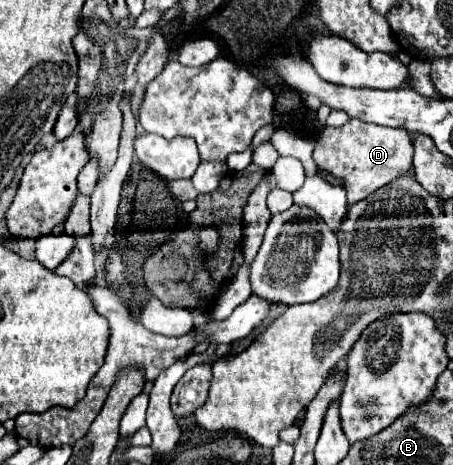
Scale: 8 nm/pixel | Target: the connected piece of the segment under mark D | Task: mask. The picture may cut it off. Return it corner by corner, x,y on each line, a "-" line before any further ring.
350,119
342,127
326,127
314,149
316,165
322,171
344,179
350,205
366,199
370,193
392,183
396,177
410,175
414,169
412,155
414,143
406,129
380,127
374,123
364,123
362,119

